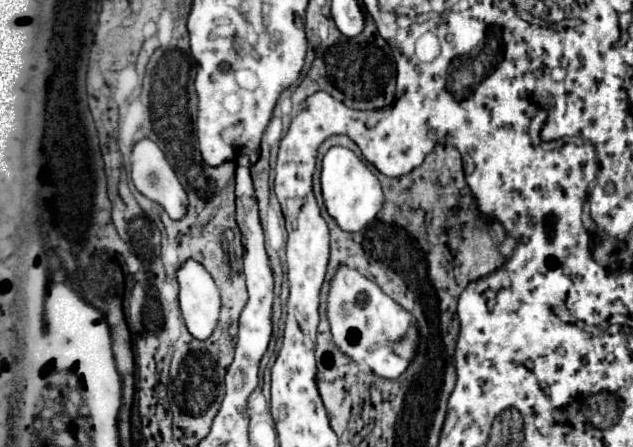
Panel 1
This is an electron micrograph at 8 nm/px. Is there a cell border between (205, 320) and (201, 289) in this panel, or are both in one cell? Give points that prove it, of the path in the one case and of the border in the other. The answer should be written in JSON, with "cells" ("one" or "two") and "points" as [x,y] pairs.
{"cells":"one","points":[[202,305]]}

